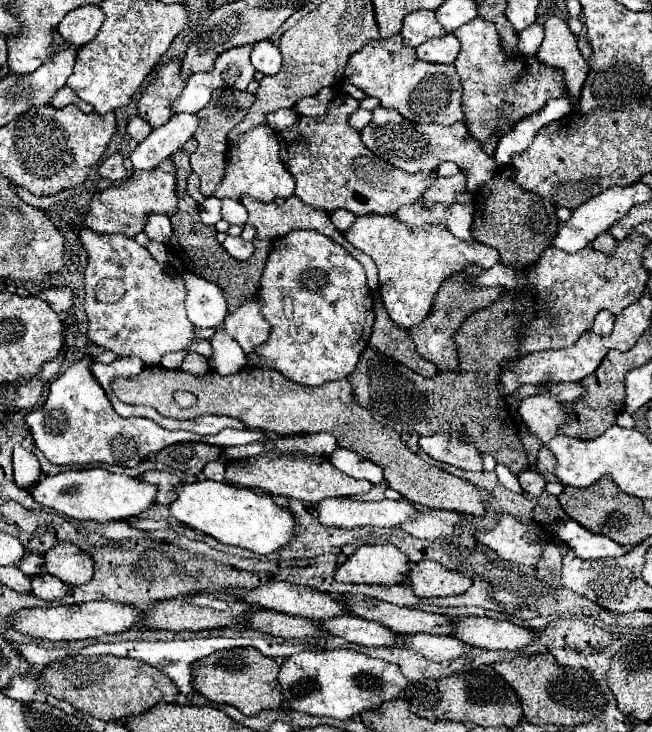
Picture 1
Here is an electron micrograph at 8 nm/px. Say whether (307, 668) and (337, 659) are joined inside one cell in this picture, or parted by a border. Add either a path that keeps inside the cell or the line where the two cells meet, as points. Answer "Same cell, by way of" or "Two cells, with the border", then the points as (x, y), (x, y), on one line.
Same cell, by way of (323, 662)

